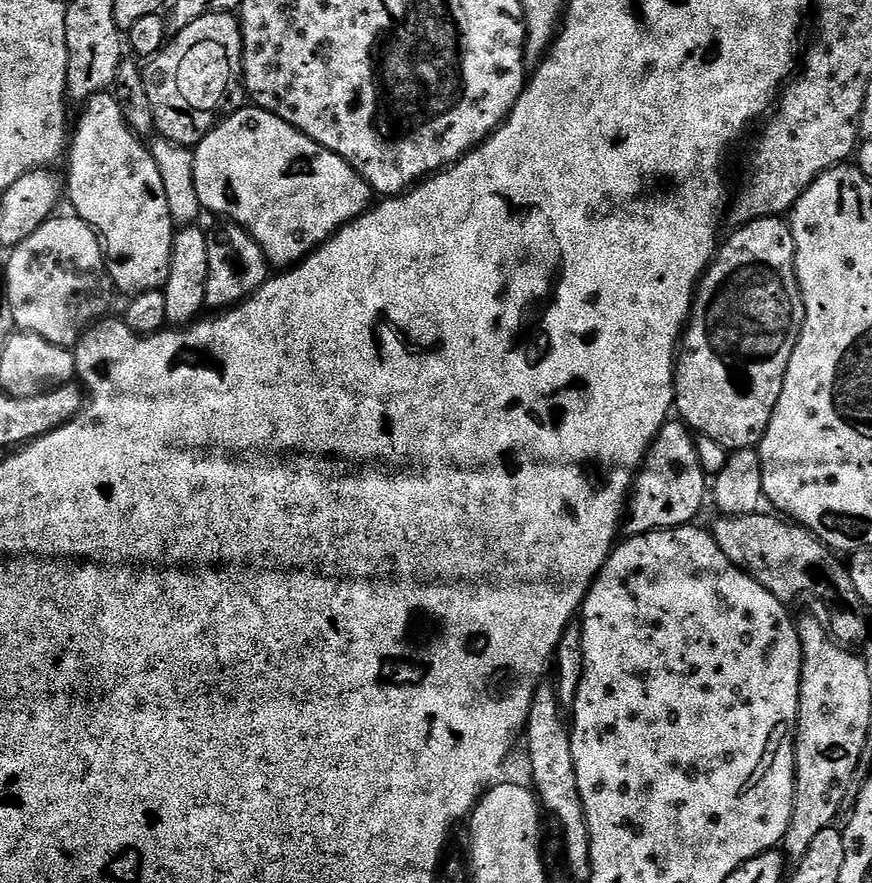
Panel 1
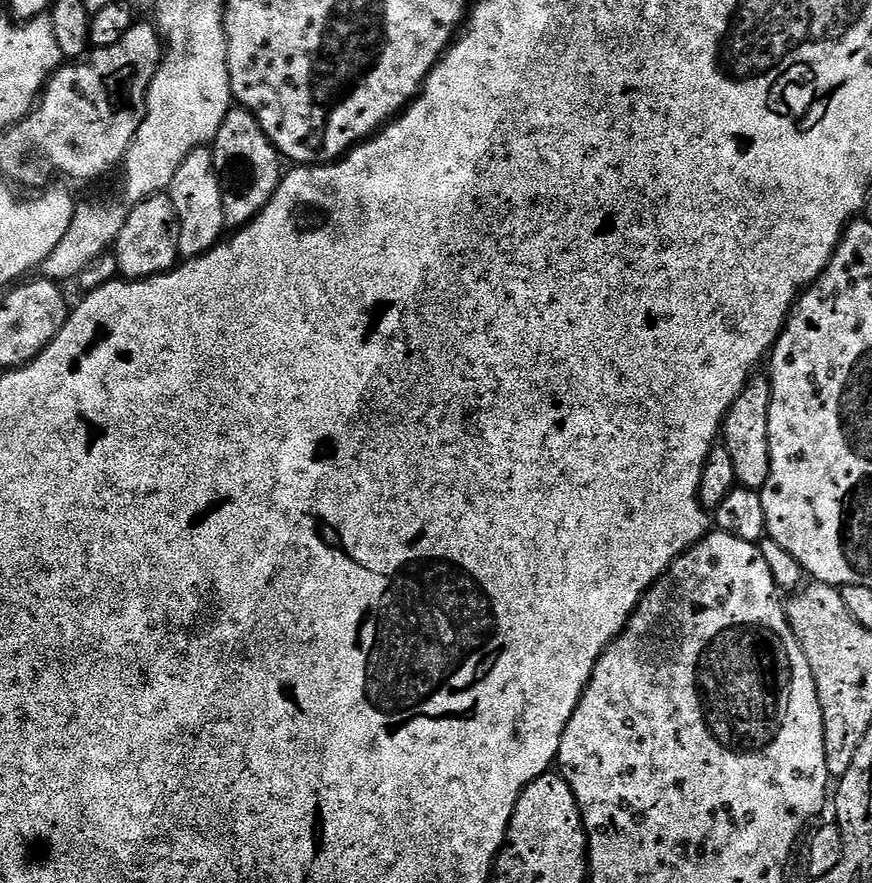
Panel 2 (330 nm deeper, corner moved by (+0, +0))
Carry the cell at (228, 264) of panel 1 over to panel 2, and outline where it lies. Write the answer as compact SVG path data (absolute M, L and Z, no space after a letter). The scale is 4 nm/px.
M239 106L232 107L226 114L210 147L214 170L220 179L225 229L239 230L263 212L270 198L274 198L282 179L281 154L270 138L266 138L266 130L262 130L258 118Z

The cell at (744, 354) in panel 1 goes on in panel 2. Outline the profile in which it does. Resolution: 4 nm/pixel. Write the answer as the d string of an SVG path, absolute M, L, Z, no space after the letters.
M756 374L730 406L722 425L722 444L730 450L736 483L741 488L761 489L770 478L770 398L772 382L767 375Z

